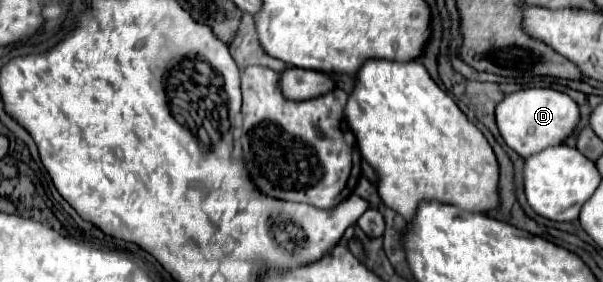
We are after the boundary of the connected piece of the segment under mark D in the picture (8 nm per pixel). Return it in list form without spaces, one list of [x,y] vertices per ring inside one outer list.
[[[524,88],[516,90],[496,106],[496,126],[504,142],[522,158],[536,154],[548,146],[558,146],[578,124],[580,112],[576,102],[552,88]]]

